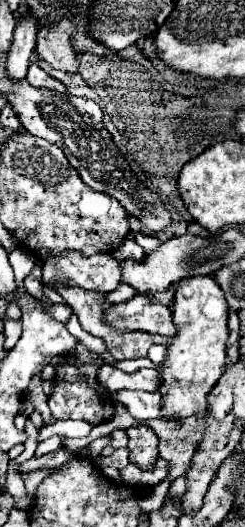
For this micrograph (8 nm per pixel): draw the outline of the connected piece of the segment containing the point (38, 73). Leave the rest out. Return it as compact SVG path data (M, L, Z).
M32 63L30 69L28 69L28 75L26 75L26 81L34 87L46 87L46 89L54 89L54 91L66 91L64 83L60 83L58 79L52 79L40 65Z

